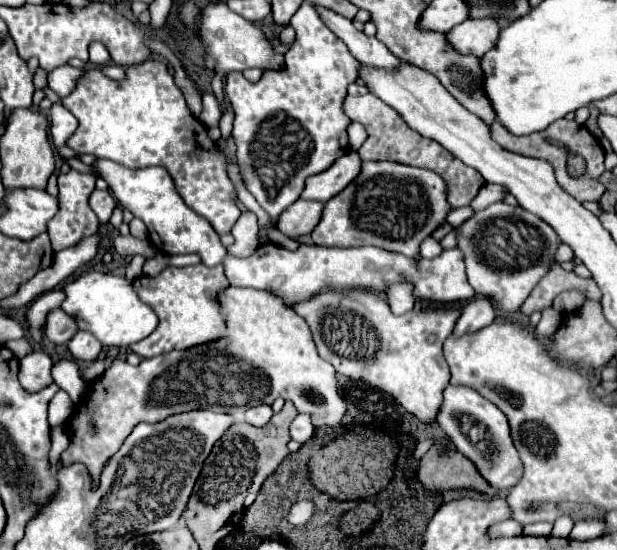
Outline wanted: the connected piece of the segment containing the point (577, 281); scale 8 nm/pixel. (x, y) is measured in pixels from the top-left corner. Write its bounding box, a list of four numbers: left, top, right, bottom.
[521,264,601,316]

